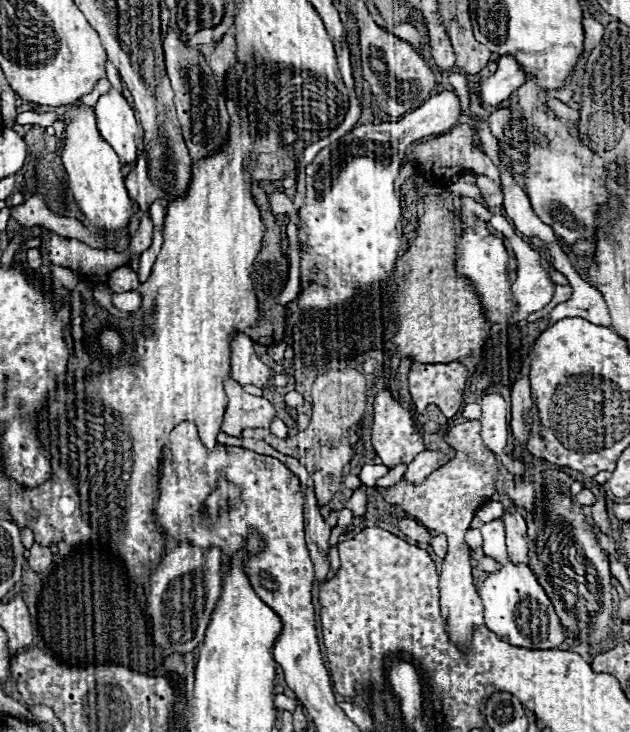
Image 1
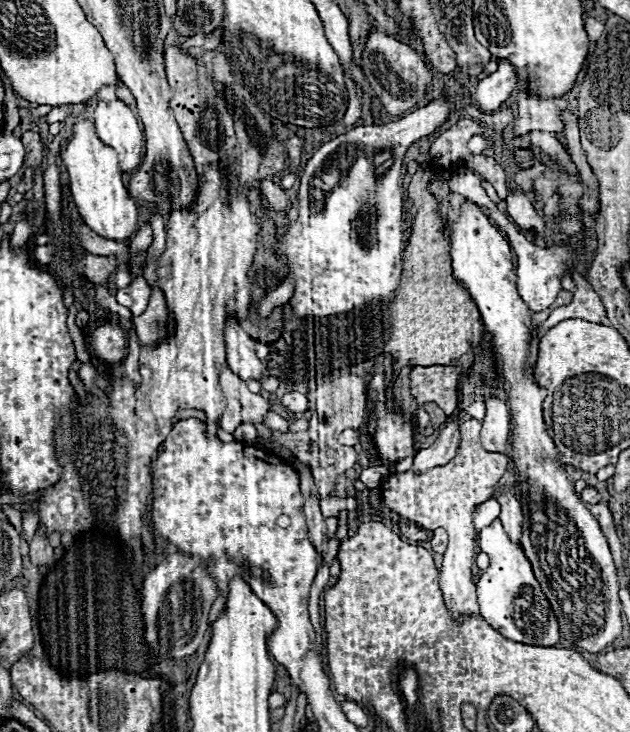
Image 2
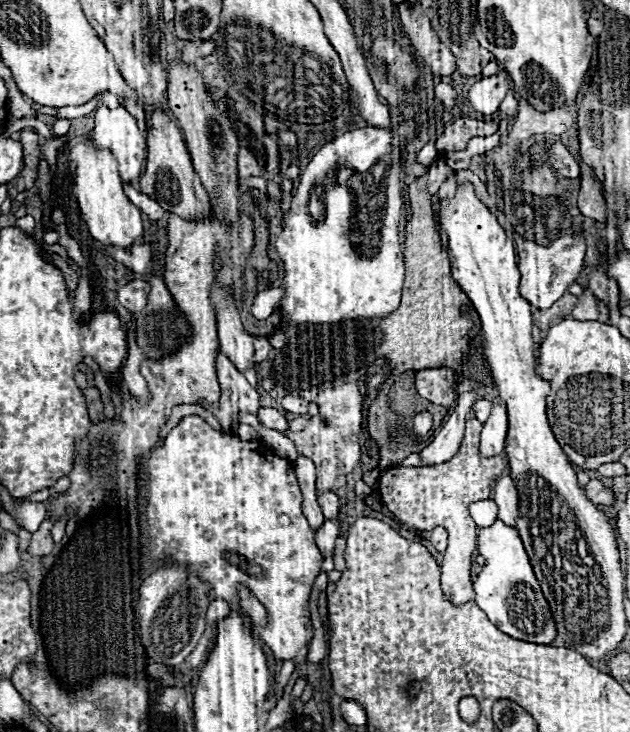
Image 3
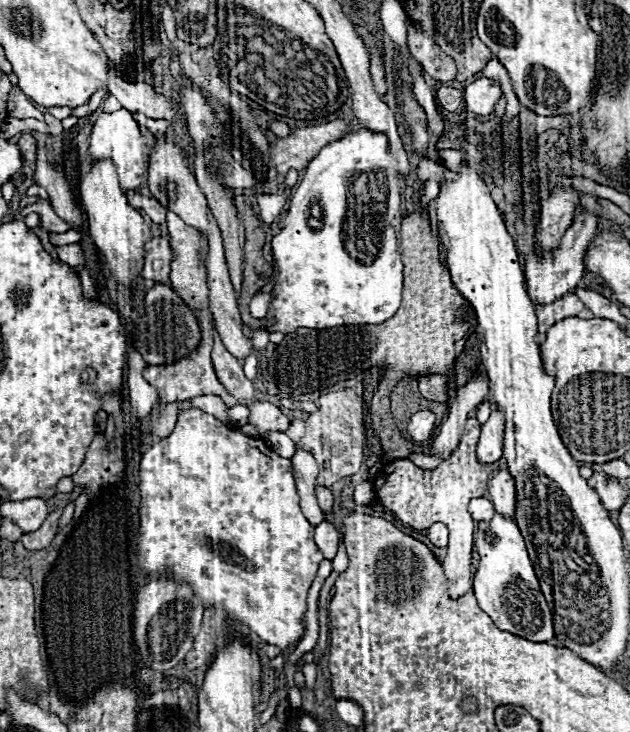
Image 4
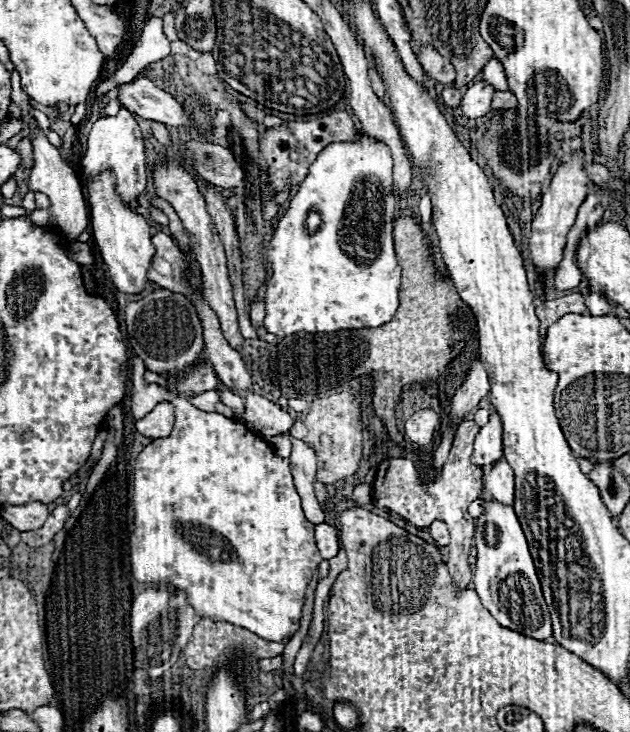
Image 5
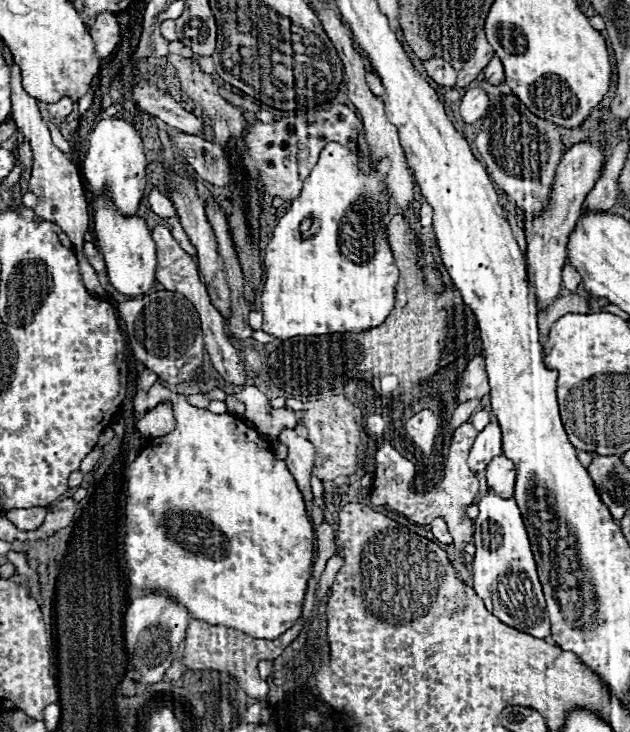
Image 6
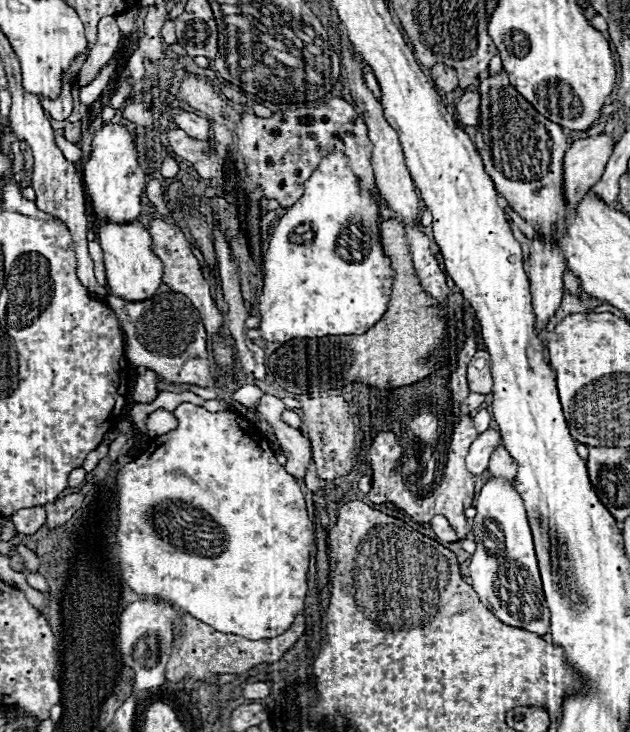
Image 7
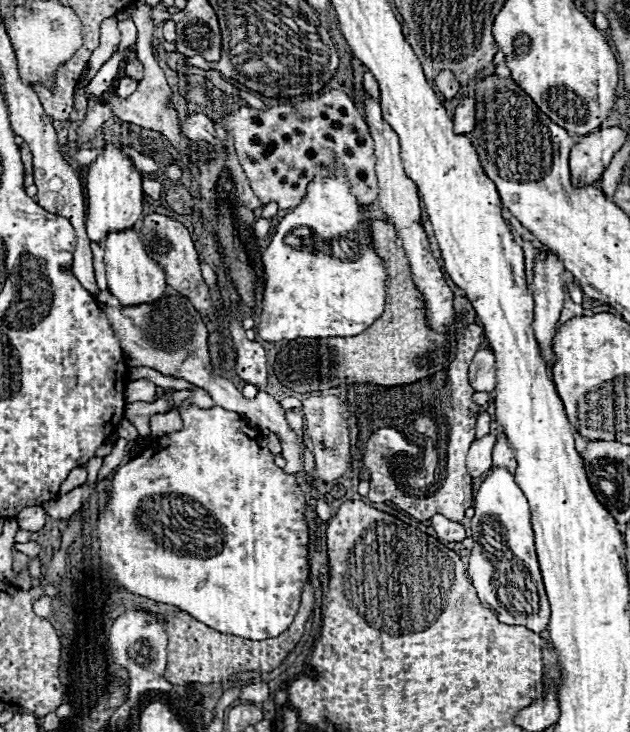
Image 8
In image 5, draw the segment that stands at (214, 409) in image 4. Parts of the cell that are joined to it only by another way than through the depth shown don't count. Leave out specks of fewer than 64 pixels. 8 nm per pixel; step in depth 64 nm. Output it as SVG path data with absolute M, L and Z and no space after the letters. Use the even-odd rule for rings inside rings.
M210 390L210 392L204 392L204 394L200 394L200 396L192 396L190 402L192 402L196 408L200 408L200 410L212 412L214 406L220 402L220 396L218 396L218 392Z

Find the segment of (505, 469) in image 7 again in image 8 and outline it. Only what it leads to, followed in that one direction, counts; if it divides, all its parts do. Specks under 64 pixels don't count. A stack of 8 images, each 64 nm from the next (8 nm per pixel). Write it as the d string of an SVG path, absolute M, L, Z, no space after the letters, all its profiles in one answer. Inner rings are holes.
M504 434L498 436L498 442L494 446L494 452L492 452L492 466L494 468L506 468L508 472L516 472L516 460L514 460L514 452L512 448L508 446L508 440Z

